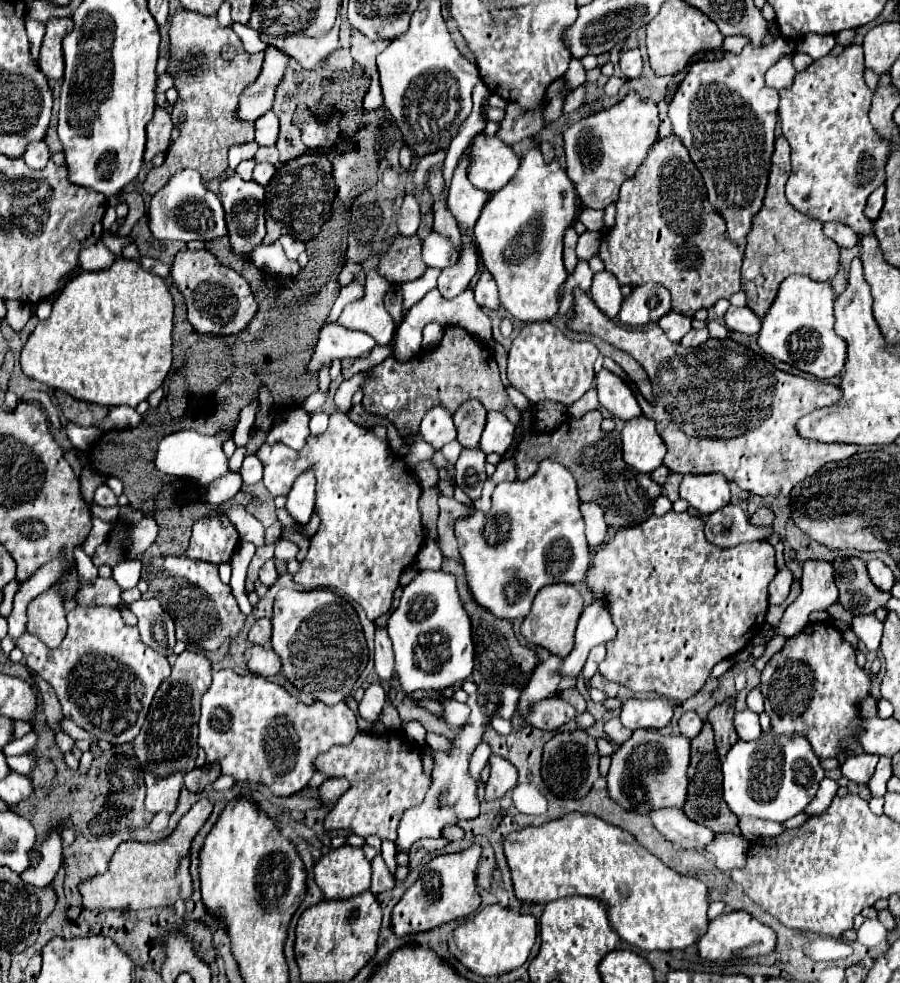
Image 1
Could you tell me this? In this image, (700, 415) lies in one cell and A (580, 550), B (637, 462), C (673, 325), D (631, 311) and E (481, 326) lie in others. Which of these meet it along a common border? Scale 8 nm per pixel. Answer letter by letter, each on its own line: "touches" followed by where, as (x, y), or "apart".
A: apart
B: touches (658, 434)
C: touches (666, 334)
D: touches (628, 326)
E: apart

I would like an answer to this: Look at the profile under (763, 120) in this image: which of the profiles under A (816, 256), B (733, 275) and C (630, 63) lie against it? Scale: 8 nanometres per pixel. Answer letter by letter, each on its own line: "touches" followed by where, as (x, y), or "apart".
A: touches (765, 190)
B: touches (706, 189)
C: apart

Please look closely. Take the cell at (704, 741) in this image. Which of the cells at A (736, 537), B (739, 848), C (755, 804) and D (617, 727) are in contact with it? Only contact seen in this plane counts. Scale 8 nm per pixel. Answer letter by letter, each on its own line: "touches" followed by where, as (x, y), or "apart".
A: apart
B: touches (728, 832)
C: touches (722, 793)
D: apart

